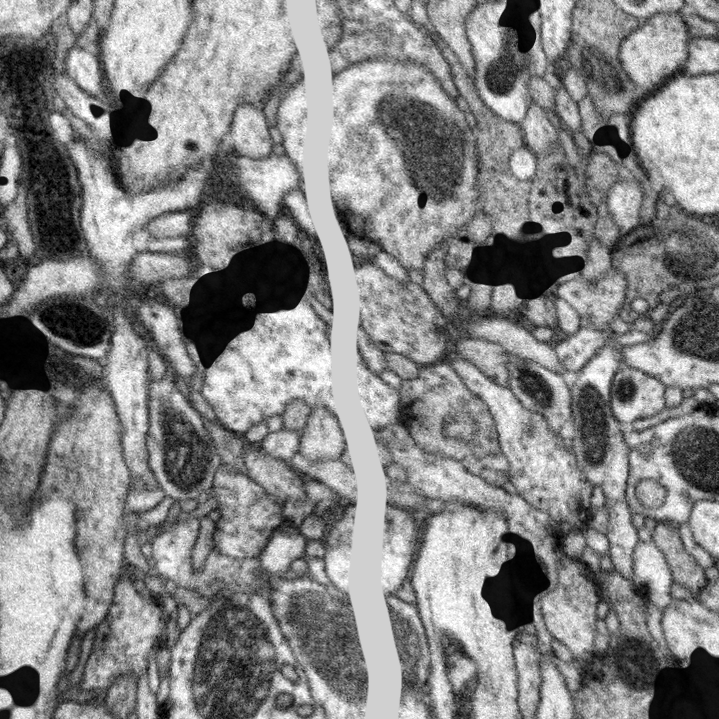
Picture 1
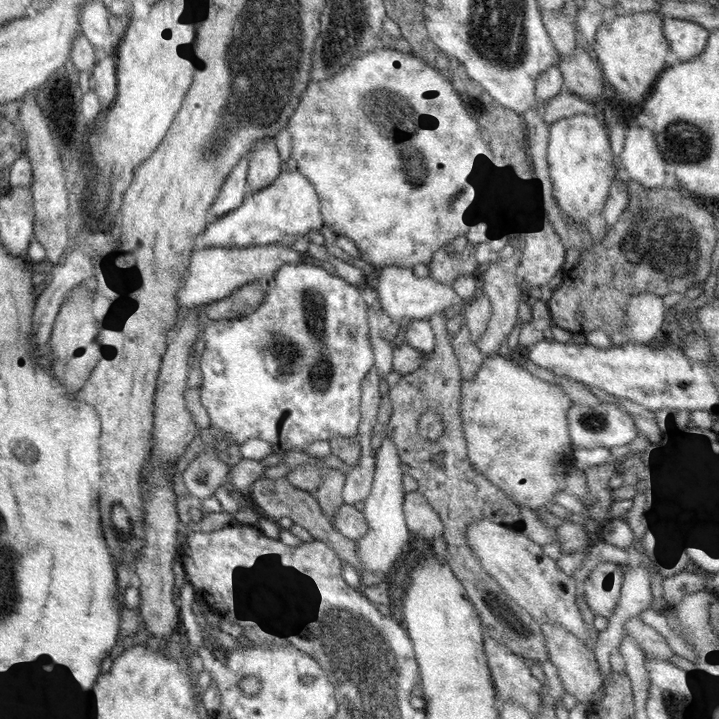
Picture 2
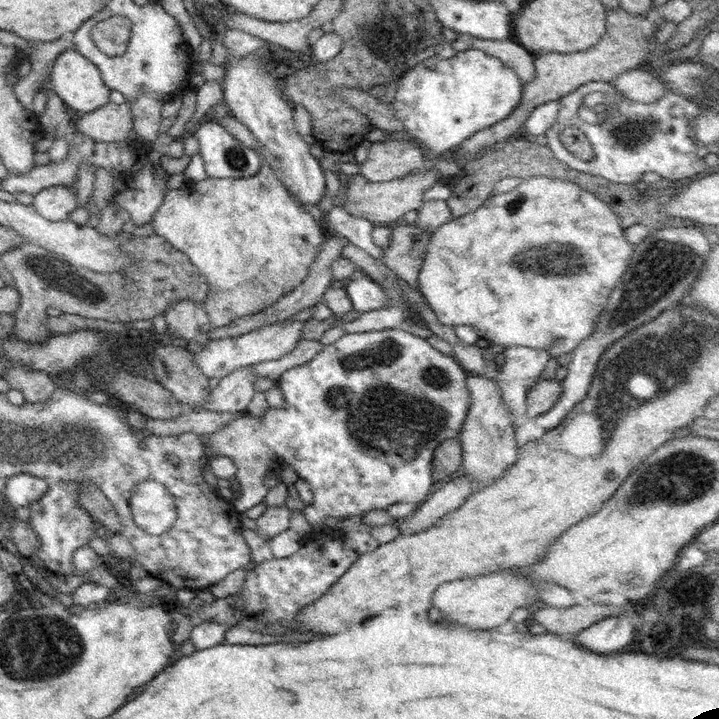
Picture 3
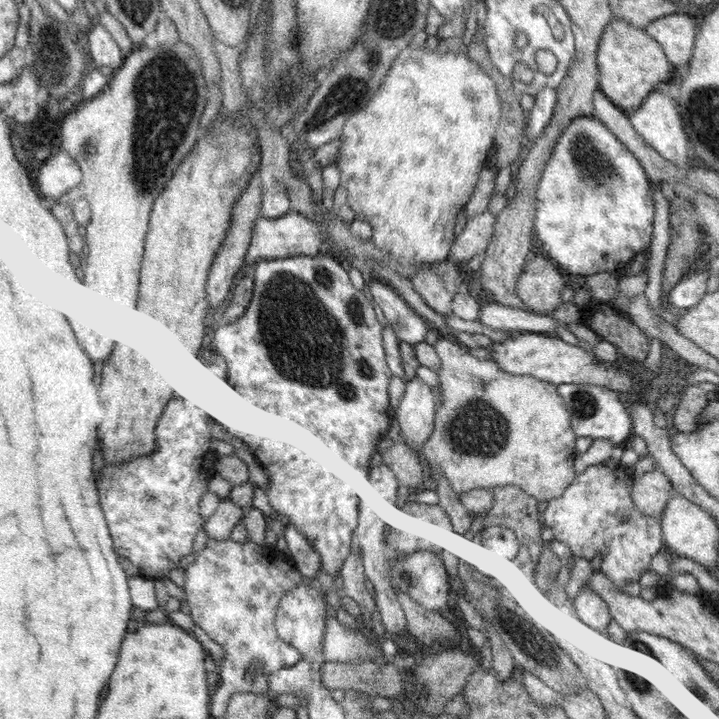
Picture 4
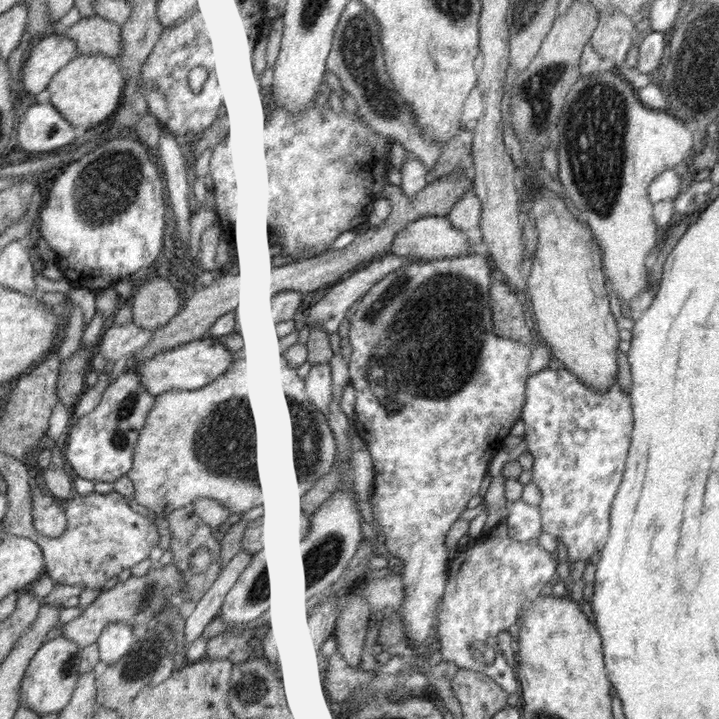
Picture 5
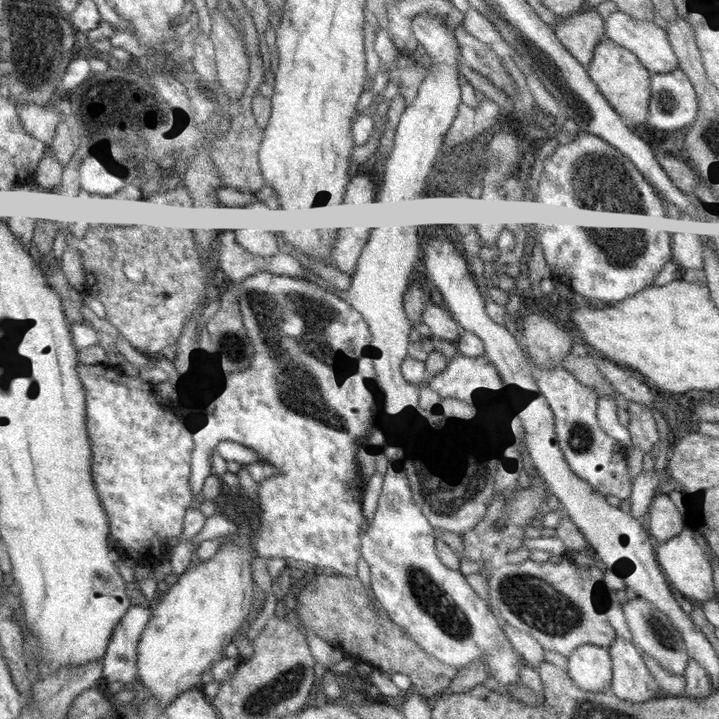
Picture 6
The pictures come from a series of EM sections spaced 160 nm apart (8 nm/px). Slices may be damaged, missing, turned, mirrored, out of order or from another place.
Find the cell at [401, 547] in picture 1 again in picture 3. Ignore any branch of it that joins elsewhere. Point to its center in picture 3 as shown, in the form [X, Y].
[217, 358]

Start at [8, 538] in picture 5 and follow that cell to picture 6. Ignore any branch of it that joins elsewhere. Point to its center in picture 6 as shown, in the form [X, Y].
[682, 560]

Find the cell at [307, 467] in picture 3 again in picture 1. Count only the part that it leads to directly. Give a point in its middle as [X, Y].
[259, 360]

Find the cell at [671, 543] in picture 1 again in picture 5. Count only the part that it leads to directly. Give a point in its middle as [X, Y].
[47, 517]

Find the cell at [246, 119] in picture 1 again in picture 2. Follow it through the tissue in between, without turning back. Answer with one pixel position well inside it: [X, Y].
[264, 167]

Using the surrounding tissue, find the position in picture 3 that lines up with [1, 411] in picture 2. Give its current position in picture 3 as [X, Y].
[399, 708]

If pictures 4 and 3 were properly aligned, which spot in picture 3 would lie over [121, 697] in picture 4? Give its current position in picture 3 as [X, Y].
[115, 679]

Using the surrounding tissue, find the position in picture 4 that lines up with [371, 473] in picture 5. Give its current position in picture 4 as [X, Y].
[382, 467]

